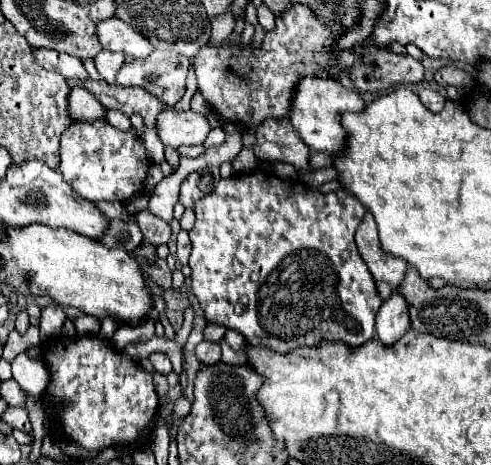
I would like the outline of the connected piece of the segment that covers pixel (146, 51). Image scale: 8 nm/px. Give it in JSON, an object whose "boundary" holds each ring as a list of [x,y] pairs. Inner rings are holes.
{"boundary":[[[116,17],[98,23],[98,37],[104,49],[124,51],[130,57],[148,57],[154,51],[152,43],[138,29]]]}

